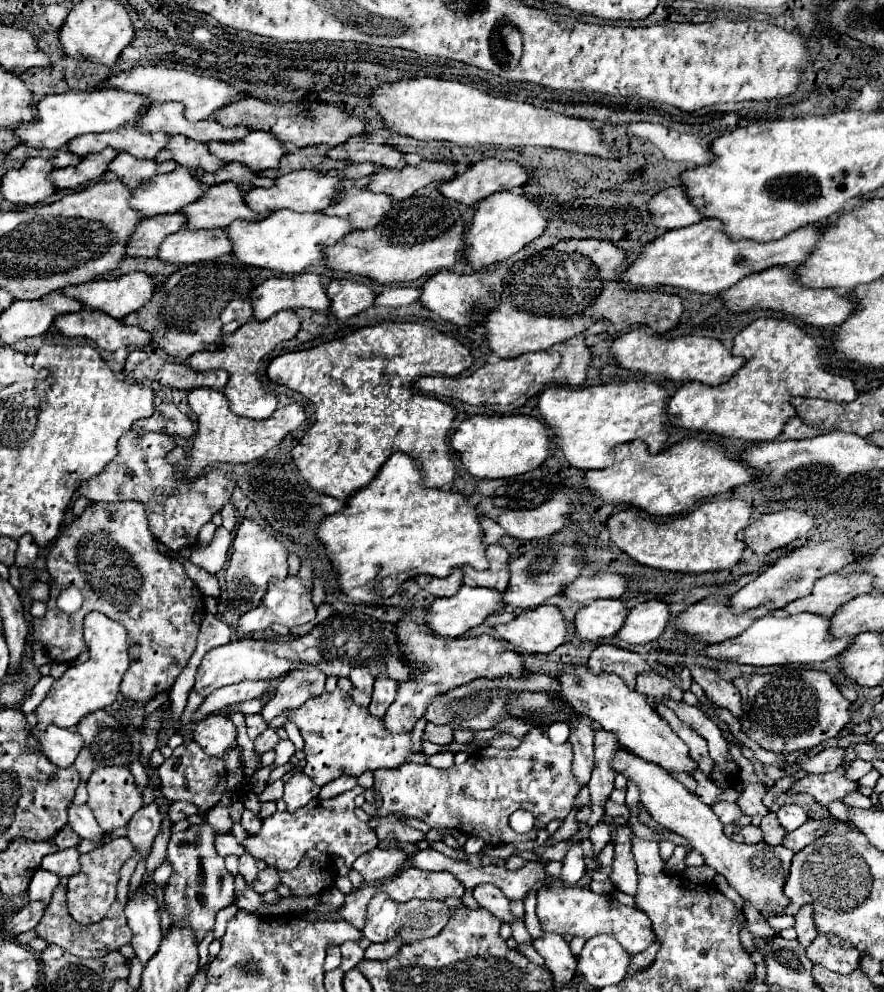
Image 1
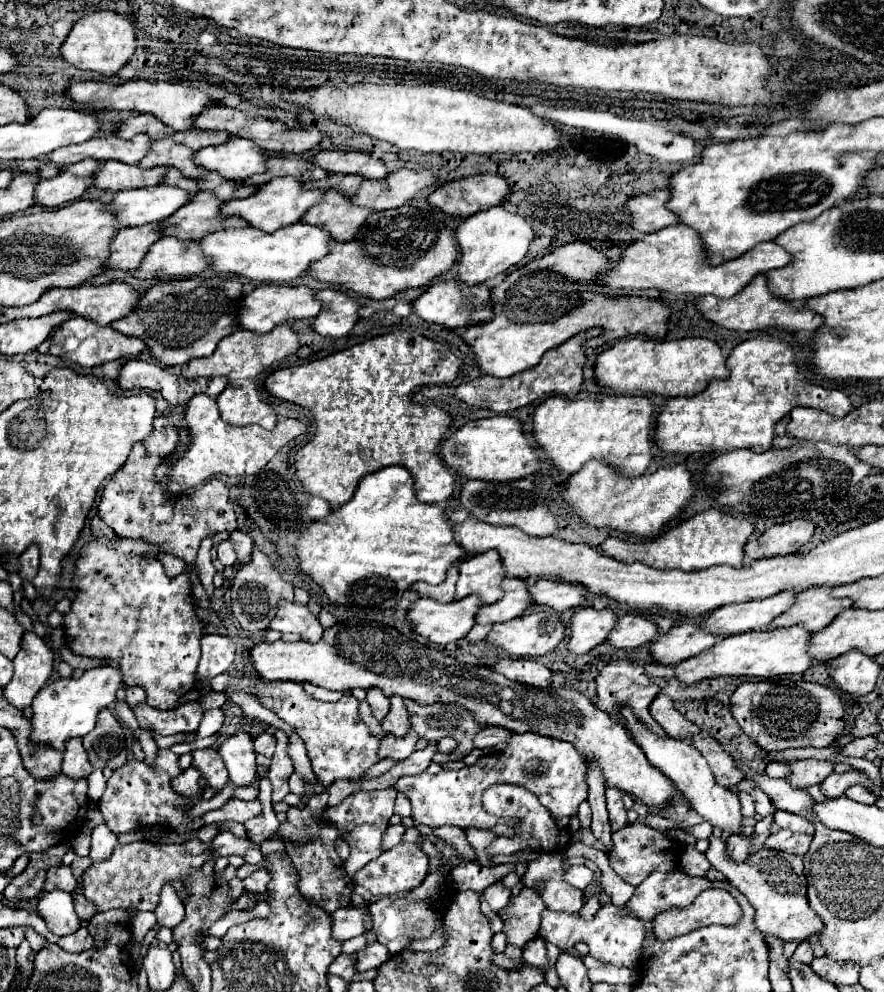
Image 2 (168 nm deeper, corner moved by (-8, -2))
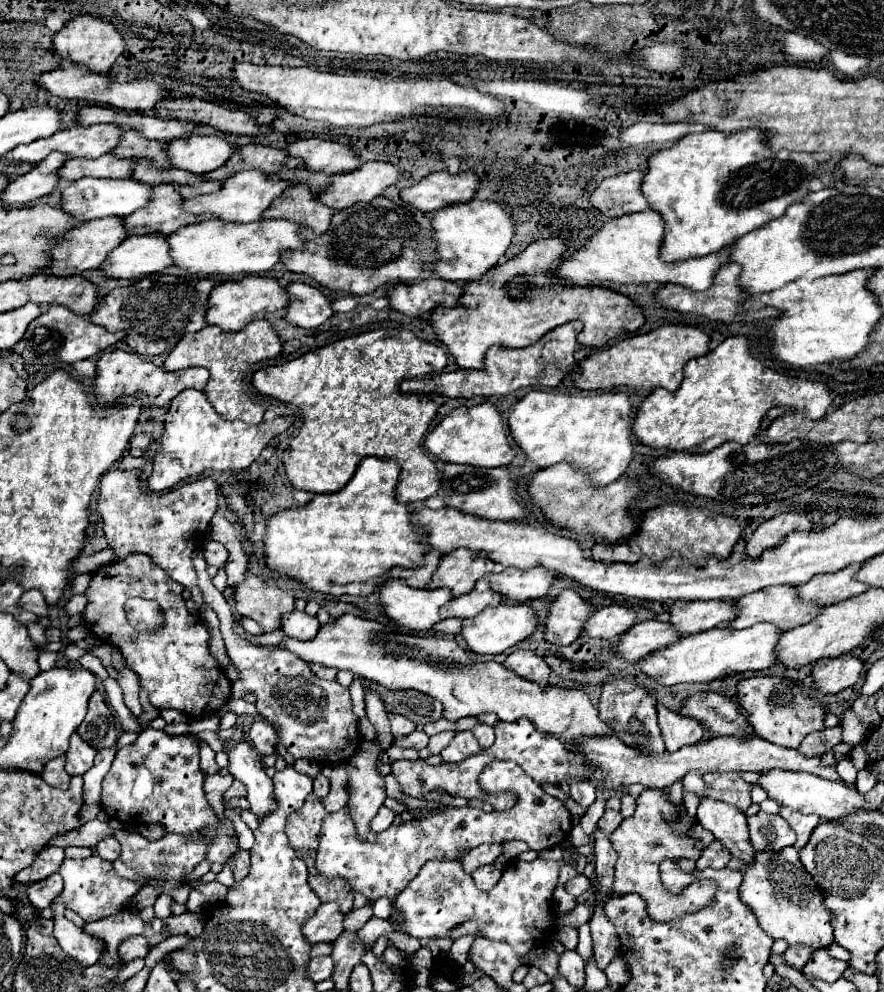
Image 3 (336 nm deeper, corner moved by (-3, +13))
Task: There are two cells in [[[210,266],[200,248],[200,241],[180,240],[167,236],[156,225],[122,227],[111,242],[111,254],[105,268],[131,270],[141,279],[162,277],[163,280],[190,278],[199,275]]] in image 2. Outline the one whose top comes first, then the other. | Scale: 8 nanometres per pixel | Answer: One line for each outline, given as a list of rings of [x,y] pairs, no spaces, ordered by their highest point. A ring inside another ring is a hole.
[[[156,225],[122,227],[111,242],[111,254],[105,268],[134,271],[151,246],[165,235]]]
[[[165,235],[155,242],[144,256],[135,276],[141,279],[162,277],[163,280],[190,278],[210,266],[200,248],[200,241],[180,240]]]

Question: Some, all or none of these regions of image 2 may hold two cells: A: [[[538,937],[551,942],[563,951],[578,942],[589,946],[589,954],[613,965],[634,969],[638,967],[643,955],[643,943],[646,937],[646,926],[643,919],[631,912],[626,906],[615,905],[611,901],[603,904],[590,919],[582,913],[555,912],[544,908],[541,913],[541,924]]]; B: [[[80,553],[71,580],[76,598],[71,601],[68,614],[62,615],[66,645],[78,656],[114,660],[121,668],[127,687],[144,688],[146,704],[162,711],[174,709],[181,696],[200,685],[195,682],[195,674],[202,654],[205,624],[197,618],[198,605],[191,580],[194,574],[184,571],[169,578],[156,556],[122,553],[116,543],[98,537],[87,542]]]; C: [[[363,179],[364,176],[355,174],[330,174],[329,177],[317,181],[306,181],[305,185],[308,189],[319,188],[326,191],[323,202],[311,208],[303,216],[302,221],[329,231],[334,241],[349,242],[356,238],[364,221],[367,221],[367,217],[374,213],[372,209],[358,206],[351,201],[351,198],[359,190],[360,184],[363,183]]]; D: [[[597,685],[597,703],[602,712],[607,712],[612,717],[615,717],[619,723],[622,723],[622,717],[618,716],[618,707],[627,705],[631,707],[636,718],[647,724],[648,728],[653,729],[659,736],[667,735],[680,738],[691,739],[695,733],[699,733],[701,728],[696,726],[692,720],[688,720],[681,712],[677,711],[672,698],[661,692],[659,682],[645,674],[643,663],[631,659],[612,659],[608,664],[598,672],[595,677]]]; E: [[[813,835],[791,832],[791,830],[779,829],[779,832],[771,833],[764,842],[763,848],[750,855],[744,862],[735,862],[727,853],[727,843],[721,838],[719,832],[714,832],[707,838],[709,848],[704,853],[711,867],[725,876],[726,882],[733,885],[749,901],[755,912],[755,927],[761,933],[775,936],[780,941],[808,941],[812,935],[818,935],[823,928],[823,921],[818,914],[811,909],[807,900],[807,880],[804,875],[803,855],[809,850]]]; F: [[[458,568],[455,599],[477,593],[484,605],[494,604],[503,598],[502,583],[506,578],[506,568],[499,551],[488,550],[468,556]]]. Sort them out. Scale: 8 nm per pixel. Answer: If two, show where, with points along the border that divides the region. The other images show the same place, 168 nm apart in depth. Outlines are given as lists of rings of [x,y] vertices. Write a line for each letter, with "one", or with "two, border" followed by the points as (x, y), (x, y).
A: one
B: one
C: two, border (325, 189), (337, 189), (350, 198)
D: two, border (661, 692), (650, 702), (648, 711), (664, 732)
E: two, border (764, 845), (772, 849), (802, 856)
F: one

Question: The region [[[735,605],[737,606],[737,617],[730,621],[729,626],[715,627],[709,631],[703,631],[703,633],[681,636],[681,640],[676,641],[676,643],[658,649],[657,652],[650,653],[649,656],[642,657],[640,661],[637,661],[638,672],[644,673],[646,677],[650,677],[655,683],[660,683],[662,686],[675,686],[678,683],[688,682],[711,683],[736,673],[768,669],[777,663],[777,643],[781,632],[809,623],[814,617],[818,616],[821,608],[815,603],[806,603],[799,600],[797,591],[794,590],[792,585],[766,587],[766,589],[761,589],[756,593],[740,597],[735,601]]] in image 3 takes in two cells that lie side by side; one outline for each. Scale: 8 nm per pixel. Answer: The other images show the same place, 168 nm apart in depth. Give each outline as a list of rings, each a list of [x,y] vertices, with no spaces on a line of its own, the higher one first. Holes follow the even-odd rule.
[[[774,585],[773,587],[766,587],[756,593],[750,593],[744,597],[740,597],[735,601],[737,606],[737,617],[730,621],[729,626],[732,629],[741,630],[752,625],[766,622],[778,627],[779,631],[786,632],[794,627],[800,627],[809,623],[818,616],[821,606],[815,603],[806,603],[799,600],[797,591],[794,590],[792,585]]]
[[[761,622],[736,630],[730,626],[715,627],[703,633],[681,636],[681,640],[658,649],[637,661],[637,670],[662,686],[678,683],[711,683],[736,673],[762,671],[777,663],[777,643],[781,631],[772,623]]]

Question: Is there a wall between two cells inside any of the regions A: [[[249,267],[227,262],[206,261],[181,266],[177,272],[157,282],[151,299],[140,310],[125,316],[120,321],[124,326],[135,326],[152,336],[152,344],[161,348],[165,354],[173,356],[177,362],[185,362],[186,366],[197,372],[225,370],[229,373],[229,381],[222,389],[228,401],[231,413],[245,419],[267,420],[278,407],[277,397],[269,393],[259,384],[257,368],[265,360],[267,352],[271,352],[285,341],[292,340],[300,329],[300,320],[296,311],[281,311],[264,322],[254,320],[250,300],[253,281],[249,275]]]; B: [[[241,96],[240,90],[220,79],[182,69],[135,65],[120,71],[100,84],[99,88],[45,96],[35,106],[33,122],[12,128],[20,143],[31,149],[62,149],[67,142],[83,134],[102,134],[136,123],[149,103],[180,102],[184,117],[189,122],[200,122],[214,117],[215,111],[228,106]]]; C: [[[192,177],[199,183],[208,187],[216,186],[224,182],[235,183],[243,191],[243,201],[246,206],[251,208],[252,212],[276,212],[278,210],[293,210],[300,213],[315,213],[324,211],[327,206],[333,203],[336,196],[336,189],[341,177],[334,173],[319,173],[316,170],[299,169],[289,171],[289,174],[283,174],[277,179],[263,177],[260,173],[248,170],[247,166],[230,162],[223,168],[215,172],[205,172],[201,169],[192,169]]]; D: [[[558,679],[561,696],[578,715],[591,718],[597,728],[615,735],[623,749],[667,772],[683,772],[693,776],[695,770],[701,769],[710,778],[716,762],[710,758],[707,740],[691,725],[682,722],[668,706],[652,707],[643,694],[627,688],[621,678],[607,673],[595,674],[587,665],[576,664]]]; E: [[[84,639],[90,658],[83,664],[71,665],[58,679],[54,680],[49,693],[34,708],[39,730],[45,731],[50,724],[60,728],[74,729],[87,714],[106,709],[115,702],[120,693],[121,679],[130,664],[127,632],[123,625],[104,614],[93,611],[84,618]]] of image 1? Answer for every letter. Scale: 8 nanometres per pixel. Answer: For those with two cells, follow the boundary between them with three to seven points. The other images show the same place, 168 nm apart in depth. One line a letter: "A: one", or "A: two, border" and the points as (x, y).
A: two, border (253, 319), (243, 323), (230, 333), (225, 333), (215, 348), (195, 351), (184, 361)
B: two, border (99, 88), (123, 89), (128, 92), (138, 93), (143, 95), (149, 102)
C: two, border (274, 179), (269, 187), (252, 187), (244, 193)
D: two, border (654, 707), (653, 709), (656, 713), (688, 747), (690, 757), (698, 768)
E: one

